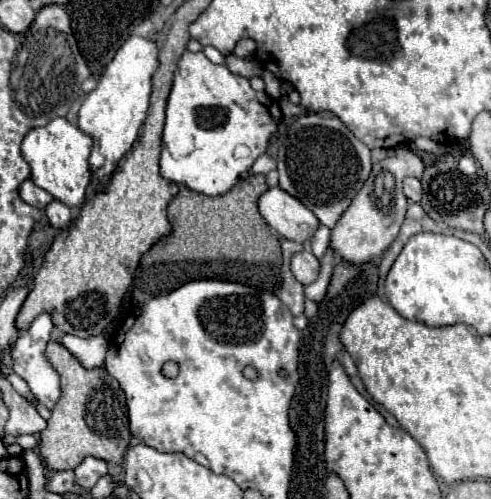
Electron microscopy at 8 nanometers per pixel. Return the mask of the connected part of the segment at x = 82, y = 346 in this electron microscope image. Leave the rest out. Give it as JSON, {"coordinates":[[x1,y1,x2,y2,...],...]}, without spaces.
{"coordinates":[[61,335,55,337,57,343,61,343,61,347,65,347,83,367,103,367,105,361,105,353,107,353,107,341,99,335,99,337,89,337,89,339,81,339,75,335]]}

